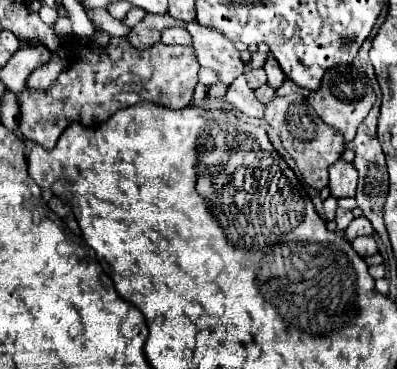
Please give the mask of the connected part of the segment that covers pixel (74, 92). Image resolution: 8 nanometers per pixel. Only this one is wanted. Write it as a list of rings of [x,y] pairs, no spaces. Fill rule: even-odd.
[[[112,38],[102,52],[86,44],[68,40],[72,52],[70,66],[46,90],[24,90],[20,94],[20,134],[46,150],[52,150],[70,122],[84,126],[108,120],[116,110],[128,108],[138,102],[154,102],[166,108],[184,108],[192,100],[198,84],[198,60],[192,46],[164,46],[154,44],[146,50],[132,48],[126,38]]]

